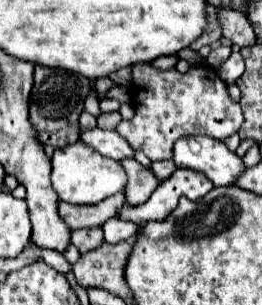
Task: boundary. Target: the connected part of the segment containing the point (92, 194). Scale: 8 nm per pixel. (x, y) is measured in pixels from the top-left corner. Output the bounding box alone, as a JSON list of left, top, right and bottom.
[51,141,127,205]

